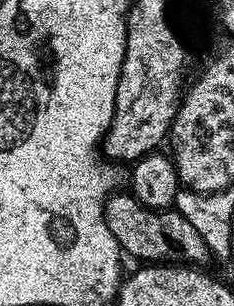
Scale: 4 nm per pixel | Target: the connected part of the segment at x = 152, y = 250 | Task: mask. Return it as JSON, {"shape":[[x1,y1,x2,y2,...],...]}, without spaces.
{"shape":[[114,193,105,204,107,228,111,228,111,236,121,245,122,251,133,258,142,258,145,264,161,264,170,254,170,259,180,260,185,264,205,264,211,255,203,236,176,209,149,210,133,197,132,193]]}

